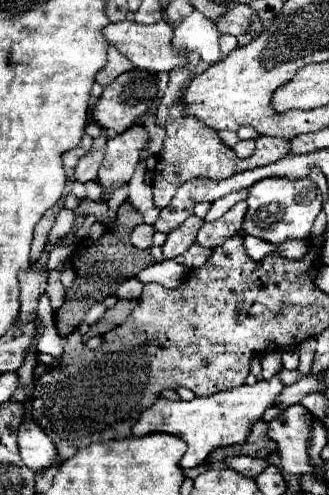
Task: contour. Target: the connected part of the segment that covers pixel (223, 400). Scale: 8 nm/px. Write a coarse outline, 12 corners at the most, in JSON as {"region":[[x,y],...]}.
{"region":[[276,373],[210,397],[160,397],[132,435],[186,441],[180,467],[244,445],[286,385]]}

